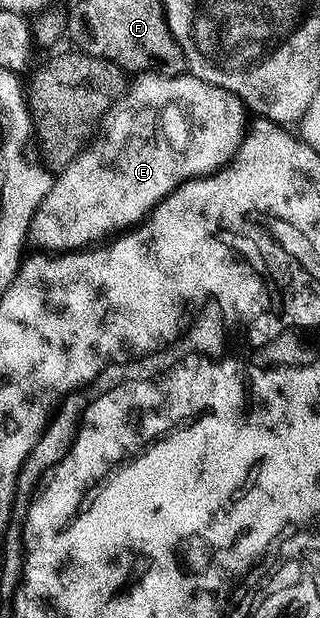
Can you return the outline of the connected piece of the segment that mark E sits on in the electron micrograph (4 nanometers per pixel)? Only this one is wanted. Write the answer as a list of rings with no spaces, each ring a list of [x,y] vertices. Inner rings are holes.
[[[141,72],[133,80],[136,81],[134,81],[133,84],[131,81],[131,83],[125,87],[124,94],[119,96],[118,99],[105,110],[104,117],[100,120],[94,135],[89,139],[84,149],[58,173],[55,179],[53,179],[50,194],[46,194],[46,198],[42,198],[42,202],[38,206],[38,210],[32,219],[32,224],[28,228],[28,240],[31,241],[31,243],[36,243],[37,246],[40,247],[37,249],[43,250],[48,254],[63,254],[66,252],[79,252],[81,250],[91,249],[93,246],[99,245],[101,242],[107,241],[117,234],[123,234],[135,228],[137,224],[147,220],[153,210],[159,206],[175,188],[185,184],[187,180],[199,180],[202,176],[210,176],[218,169],[225,168],[225,166],[236,157],[236,152],[239,150],[240,144],[244,140],[244,133],[246,131],[246,120],[244,124],[246,109],[244,103],[241,102],[237,96],[230,94],[226,90],[222,90],[218,86],[214,86],[210,82],[202,82],[202,78],[191,74],[185,74],[183,76],[163,76],[161,72]]]

